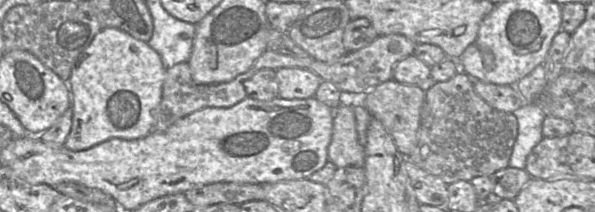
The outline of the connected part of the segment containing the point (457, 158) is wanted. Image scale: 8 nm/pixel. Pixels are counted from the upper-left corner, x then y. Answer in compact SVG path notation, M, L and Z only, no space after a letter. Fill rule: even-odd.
M459 71L451 79L437 82L425 92L417 145L406 157L448 185L459 180L471 181L479 176L490 177L495 172L507 168L517 136L518 121L514 114L491 107L476 93L474 80L463 71Z

